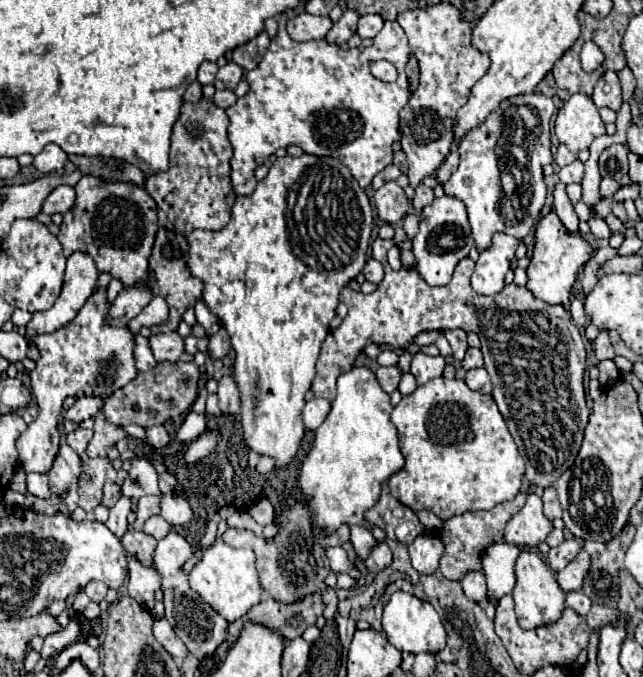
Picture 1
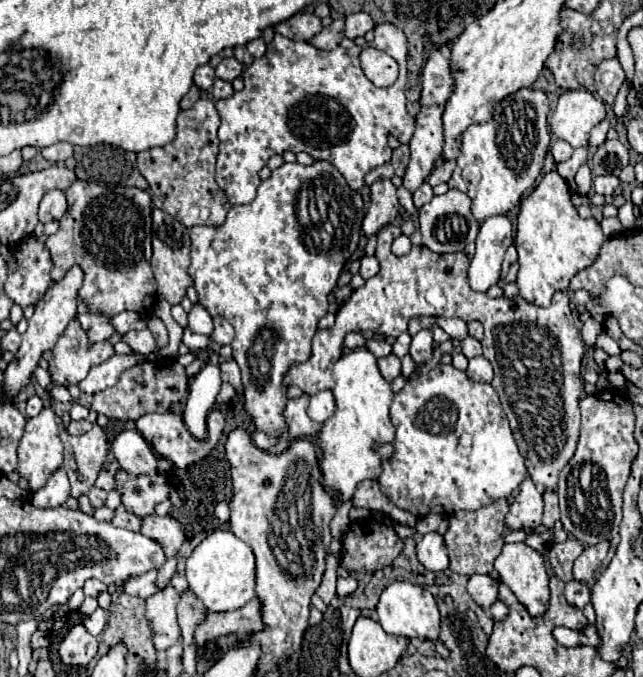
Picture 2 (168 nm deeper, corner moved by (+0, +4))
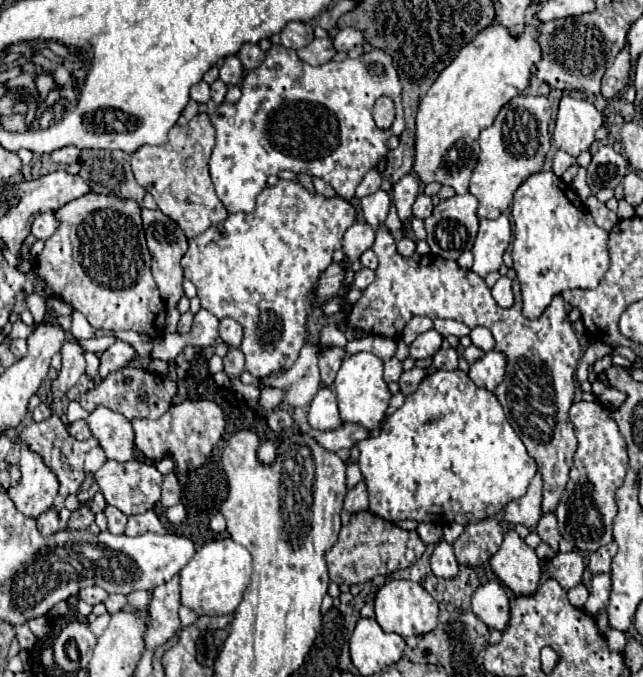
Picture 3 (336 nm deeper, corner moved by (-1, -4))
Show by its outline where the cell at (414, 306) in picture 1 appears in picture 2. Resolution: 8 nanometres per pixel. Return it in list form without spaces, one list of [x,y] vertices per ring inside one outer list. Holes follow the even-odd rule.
[[[385,226],[379,232],[375,258],[381,264],[379,274],[369,278],[363,288],[353,290],[349,300],[339,308],[333,328],[315,334],[311,358],[301,366],[291,368],[285,376],[285,384],[299,386],[309,396],[331,390],[335,386],[331,364],[339,360],[343,338],[351,332],[397,338],[407,330],[407,322],[417,316],[457,316],[465,322],[477,320],[485,328],[485,338],[481,340],[483,356],[495,370],[491,386],[501,396],[515,442],[527,462],[527,472],[539,492],[555,490],[559,472],[575,454],[581,422],[579,398],[583,390],[581,358],[585,344],[575,326],[567,292],[557,292],[553,304],[547,308],[529,304],[521,296],[511,300],[475,292],[467,284],[469,258],[465,252],[439,256],[423,246],[413,246],[407,256],[397,258],[391,254],[391,226]]]

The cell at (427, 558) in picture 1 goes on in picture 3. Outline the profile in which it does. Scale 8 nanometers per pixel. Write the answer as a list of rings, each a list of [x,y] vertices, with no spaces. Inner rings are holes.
[[[438,542],[432,558],[430,558],[430,564],[432,564],[432,572],[438,576],[438,578],[454,578],[458,576],[460,572],[460,564],[456,562],[456,556],[454,556],[454,548],[448,544],[448,542]]]

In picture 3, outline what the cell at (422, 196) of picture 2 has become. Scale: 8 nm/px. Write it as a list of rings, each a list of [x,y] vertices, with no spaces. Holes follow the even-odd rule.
[[[420,194],[418,198],[416,198],[416,202],[414,202],[414,216],[416,218],[428,218],[430,214],[432,214],[432,200],[426,196],[426,194]]]

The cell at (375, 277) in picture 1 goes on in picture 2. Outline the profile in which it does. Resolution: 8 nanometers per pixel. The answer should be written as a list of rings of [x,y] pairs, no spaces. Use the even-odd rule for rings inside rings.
[[[363,256],[363,258],[361,258],[361,270],[359,270],[359,274],[361,274],[365,280],[369,280],[369,278],[373,278],[377,272],[379,272],[379,262],[377,262],[377,258],[375,258],[375,256]]]

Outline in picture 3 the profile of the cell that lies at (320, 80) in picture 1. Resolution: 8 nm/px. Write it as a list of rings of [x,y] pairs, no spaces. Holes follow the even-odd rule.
[[[272,46],[266,52],[266,60],[260,68],[250,70],[242,80],[242,98],[236,104],[220,104],[212,116],[212,126],[216,130],[216,146],[210,158],[210,176],[216,186],[216,194],[228,212],[254,212],[256,196],[266,186],[270,174],[280,170],[292,170],[294,174],[308,174],[312,178],[322,178],[330,184],[336,194],[344,200],[354,196],[356,186],[364,174],[378,166],[380,158],[386,156],[386,140],[404,130],[402,102],[400,102],[400,80],[392,68],[390,56],[380,50],[372,50],[356,60],[346,58],[344,62],[326,62],[322,66],[310,66],[298,60],[294,50],[284,46]],[[370,64],[382,64],[384,74],[376,76],[370,72]],[[380,96],[390,96],[396,104],[396,118],[388,130],[380,130],[372,118],[372,106]]]

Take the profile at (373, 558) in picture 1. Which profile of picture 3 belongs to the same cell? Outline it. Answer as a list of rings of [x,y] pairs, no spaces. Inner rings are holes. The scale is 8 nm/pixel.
[[[356,512],[350,516],[350,522],[342,526],[336,544],[324,554],[328,564],[330,580],[336,584],[362,584],[374,576],[388,576],[400,568],[408,568],[412,562],[406,560],[406,550],[414,550],[420,558],[426,550],[426,544],[420,540],[418,532],[408,532],[398,528],[394,522],[384,520],[372,512]]]

